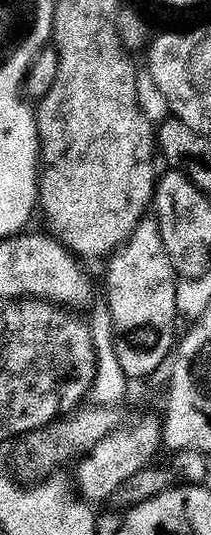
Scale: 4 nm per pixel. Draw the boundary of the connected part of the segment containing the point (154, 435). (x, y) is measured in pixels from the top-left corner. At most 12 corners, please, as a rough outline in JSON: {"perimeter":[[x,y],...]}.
{"perimeter":[[160,416],[105,437],[78,464],[78,494],[114,500],[129,477],[156,462]]}

